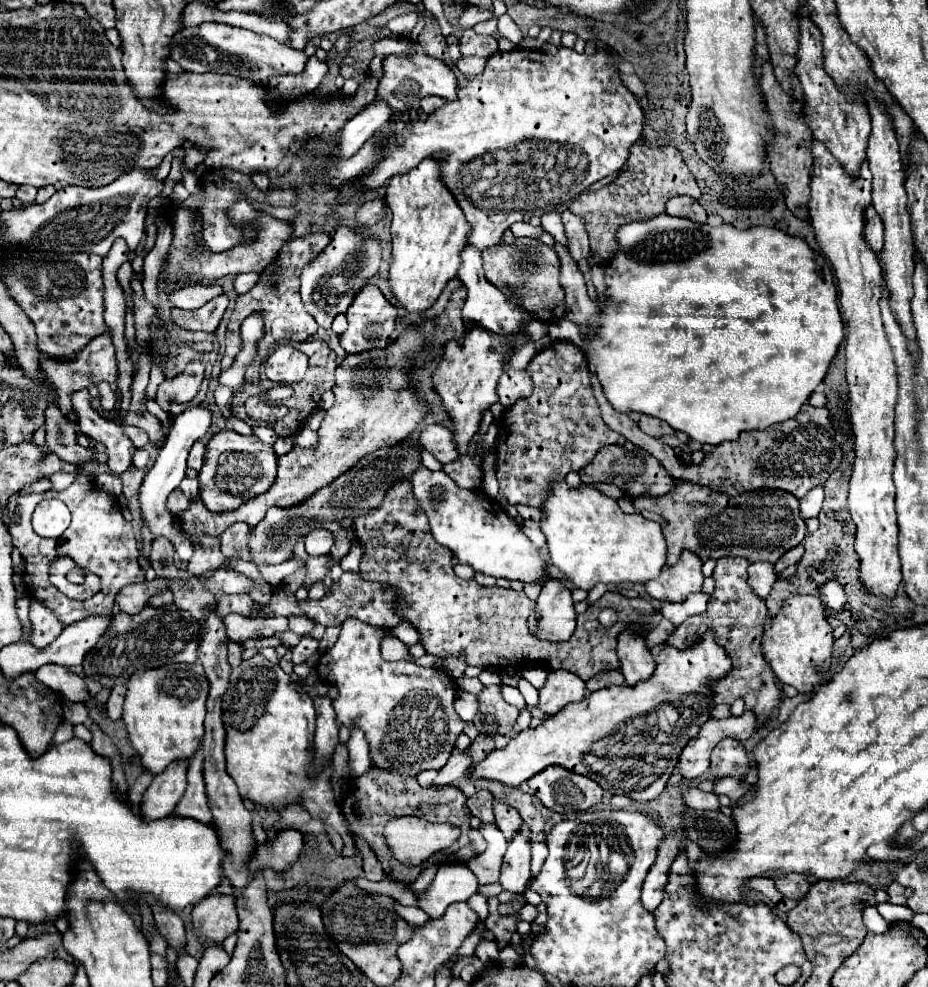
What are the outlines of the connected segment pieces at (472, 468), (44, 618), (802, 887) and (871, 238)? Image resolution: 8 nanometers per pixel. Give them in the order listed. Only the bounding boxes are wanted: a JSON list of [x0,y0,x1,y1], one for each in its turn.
[[442,456,480,490],[30,598,62,648],[774,874,810,900],[864,206,884,252]]

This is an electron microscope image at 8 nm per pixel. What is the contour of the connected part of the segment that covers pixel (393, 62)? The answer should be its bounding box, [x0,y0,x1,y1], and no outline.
[378,54,458,114]

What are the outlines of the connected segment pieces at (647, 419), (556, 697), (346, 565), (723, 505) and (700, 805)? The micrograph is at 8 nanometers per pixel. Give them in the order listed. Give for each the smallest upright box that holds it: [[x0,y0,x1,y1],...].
[[638,416,674,438],[538,670,586,716],[340,528,364,572],[632,482,806,564],[682,788,720,810]]

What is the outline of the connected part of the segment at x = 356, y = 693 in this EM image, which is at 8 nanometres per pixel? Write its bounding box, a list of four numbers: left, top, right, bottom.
[316,620,464,776]

